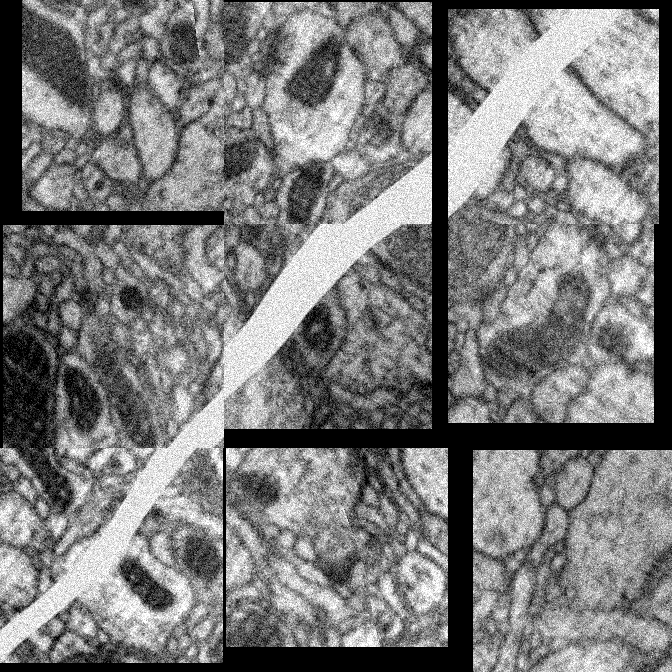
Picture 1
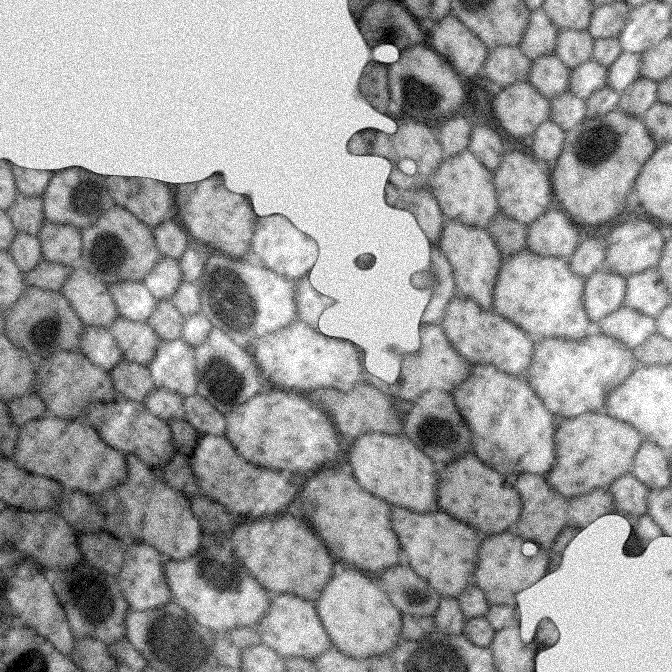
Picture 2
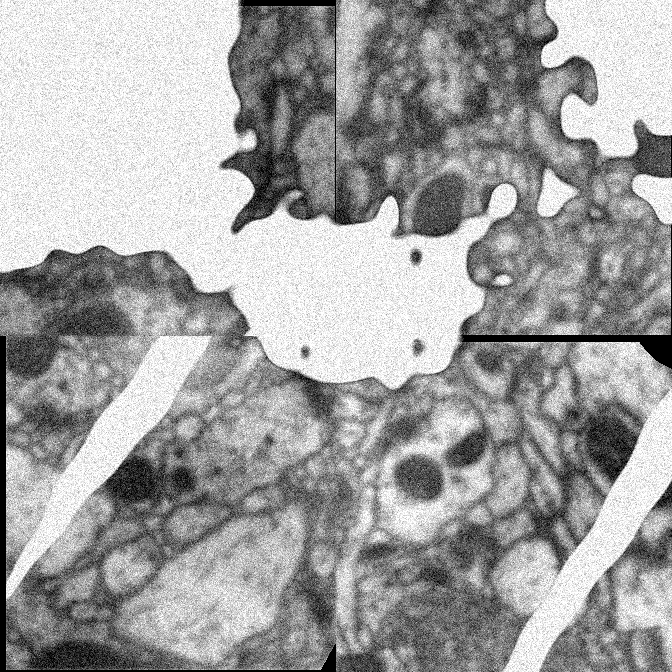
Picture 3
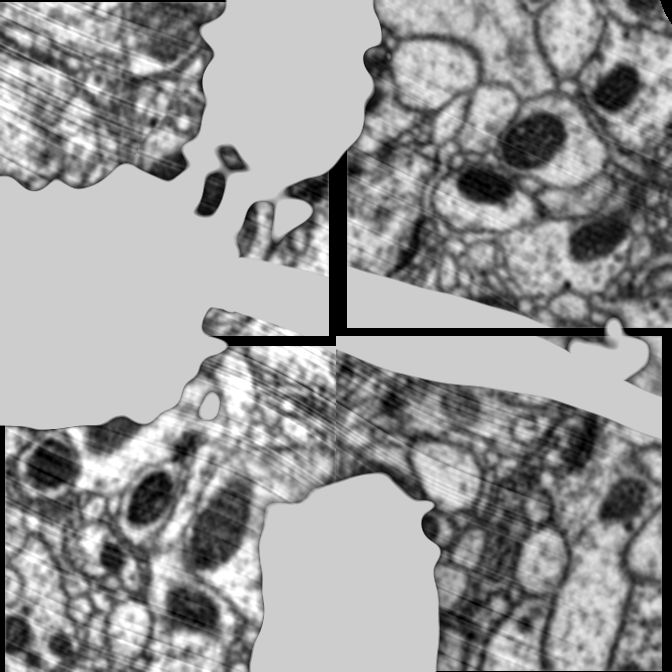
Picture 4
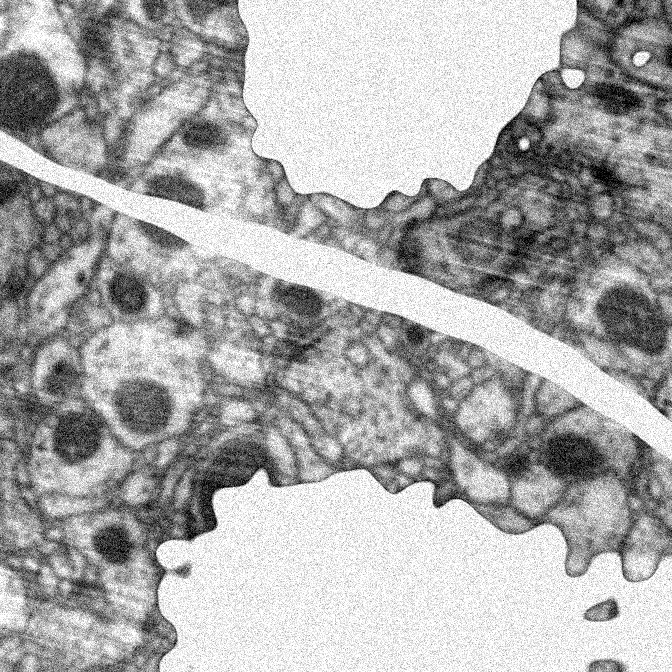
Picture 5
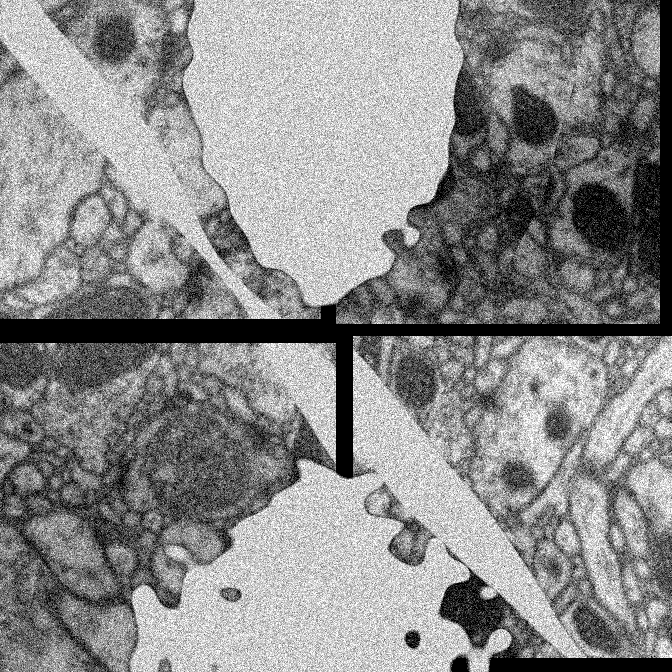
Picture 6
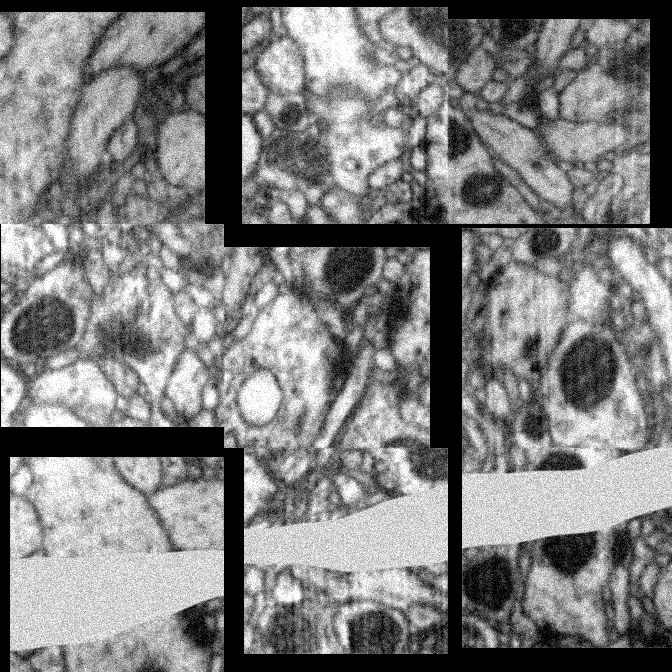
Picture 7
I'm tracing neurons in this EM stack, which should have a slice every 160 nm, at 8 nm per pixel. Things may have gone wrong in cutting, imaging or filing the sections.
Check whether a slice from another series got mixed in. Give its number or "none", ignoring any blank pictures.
2

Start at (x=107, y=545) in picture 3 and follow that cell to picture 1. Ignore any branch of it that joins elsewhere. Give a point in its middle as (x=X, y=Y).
(x=522, y=417)

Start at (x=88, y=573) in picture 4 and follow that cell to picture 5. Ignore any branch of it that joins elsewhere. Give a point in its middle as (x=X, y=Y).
(x=50, y=303)

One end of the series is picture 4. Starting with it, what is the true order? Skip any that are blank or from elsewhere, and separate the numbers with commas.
4, 5, 7, 6, 1, 3

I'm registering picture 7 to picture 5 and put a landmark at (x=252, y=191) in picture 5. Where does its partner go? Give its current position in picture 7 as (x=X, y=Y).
(x=439, y=184)

